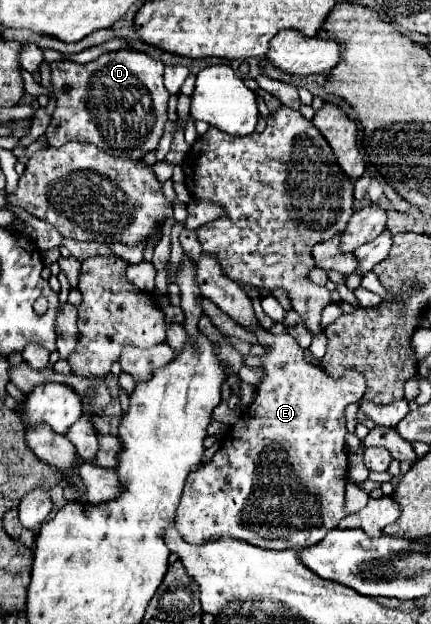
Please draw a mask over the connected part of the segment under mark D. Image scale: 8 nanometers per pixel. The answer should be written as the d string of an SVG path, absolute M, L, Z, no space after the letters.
M117 50L99 56L87 64L75 64L69 60L51 64L51 86L57 100L53 120L45 132L47 146L59 148L65 142L89 142L99 146L103 152L119 158L141 160L153 152L165 132L167 122L167 90L163 86L163 62L149 58L147 54L133 50Z

